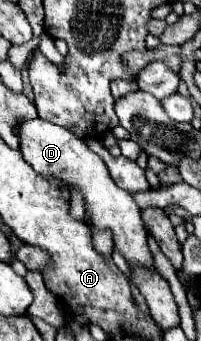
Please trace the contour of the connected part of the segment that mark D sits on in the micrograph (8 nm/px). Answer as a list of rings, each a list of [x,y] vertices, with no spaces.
[[[42,118],[20,120],[16,132],[20,136],[20,152],[24,160],[38,174],[50,174],[54,178],[60,178],[66,184],[66,188],[74,186],[84,196],[86,222],[96,230],[110,228],[114,234],[114,246],[124,254],[128,264],[142,264],[152,268],[152,254],[146,242],[146,228],[140,220],[140,208],[130,192],[114,184],[104,160],[98,154],[94,154],[82,138],[72,134],[72,130]]]

